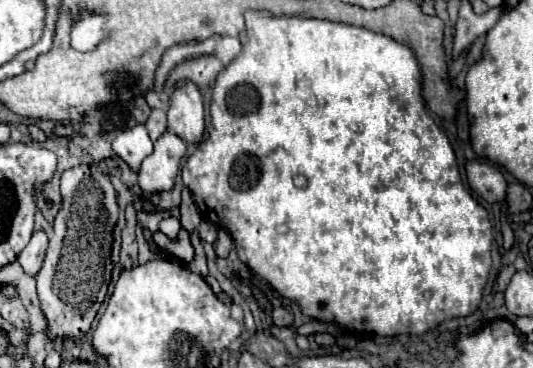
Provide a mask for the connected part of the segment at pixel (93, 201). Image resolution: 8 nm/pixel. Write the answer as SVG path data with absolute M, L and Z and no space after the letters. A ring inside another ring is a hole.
M94 164L74 166L60 176L62 208L48 236L48 252L44 266L36 276L36 292L42 314L48 322L50 340L74 340L80 344L104 302L108 282L112 278L110 246L112 228L118 220L118 204L112 182Z

